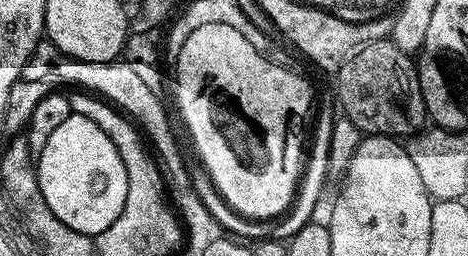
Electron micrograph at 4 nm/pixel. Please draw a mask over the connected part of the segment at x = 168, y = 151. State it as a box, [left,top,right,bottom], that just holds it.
[20,38,213,239]

